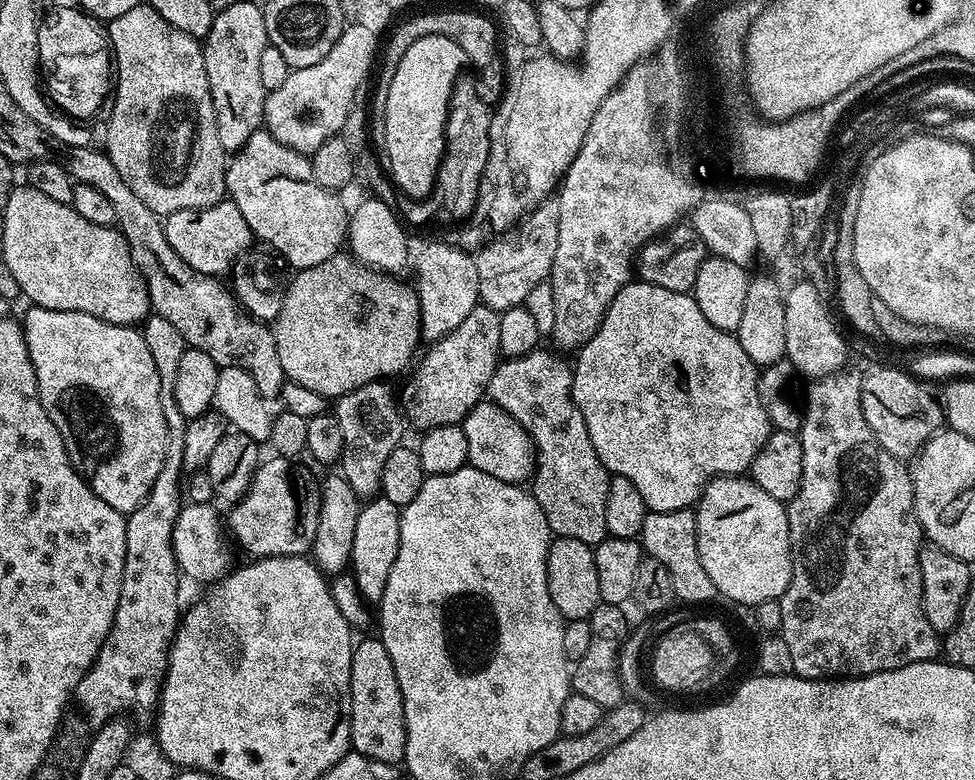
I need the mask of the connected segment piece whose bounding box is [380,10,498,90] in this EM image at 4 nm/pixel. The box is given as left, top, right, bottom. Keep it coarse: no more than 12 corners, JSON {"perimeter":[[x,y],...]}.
{"perimeter":[[483,11],[424,12],[383,45],[380,88],[418,38],[458,42],[481,69],[498,56],[496,24]]}

